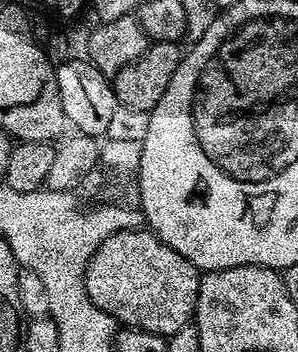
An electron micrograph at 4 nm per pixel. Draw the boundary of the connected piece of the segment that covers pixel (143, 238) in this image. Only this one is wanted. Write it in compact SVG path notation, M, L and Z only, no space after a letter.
M147 228L114 232L94 252L84 273L90 300L117 323L165 336L189 325L196 313L201 271Z

